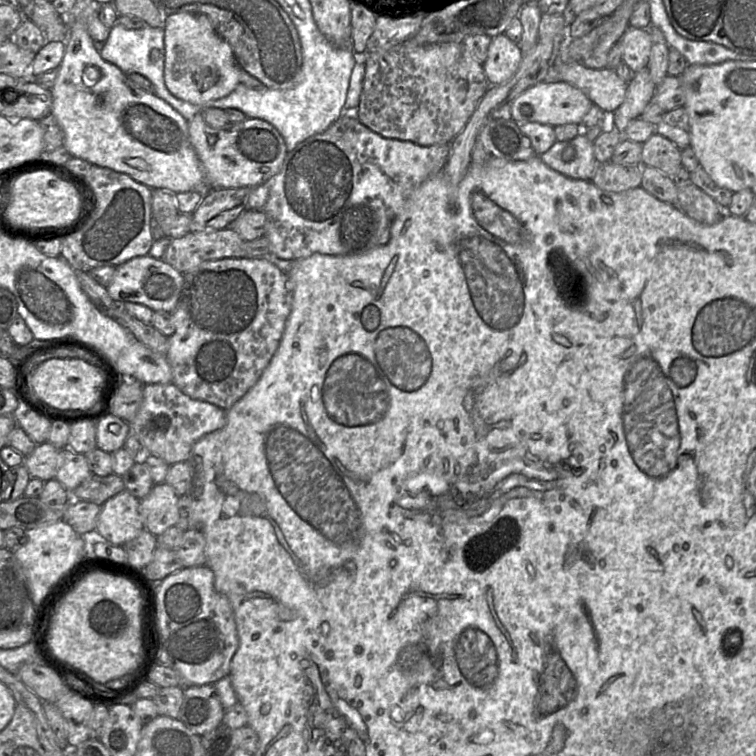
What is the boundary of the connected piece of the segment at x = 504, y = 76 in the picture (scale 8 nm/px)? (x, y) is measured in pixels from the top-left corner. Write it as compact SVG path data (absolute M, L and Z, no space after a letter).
M505 33L492 38L483 70L490 85L500 85L510 80L522 61L522 51Z

